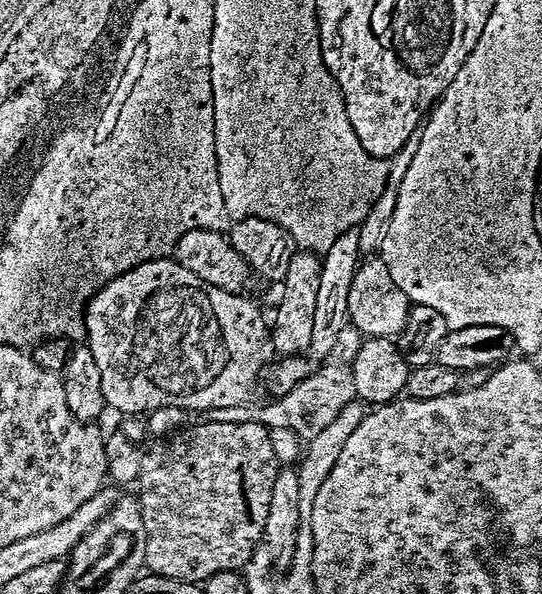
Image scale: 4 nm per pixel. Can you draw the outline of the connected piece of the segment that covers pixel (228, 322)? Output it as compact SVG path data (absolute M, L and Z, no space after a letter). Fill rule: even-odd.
M173 258L160 260L145 260L132 266L127 272L114 276L102 288L99 288L86 302L84 323L86 334L85 347L90 349L96 367L100 370L100 390L103 392L105 403L110 408L122 412L127 417L137 417L139 414L149 414L160 407L180 407L187 410L193 408L234 408L242 404L250 396L258 375L263 375L268 352L268 320L262 317L262 312L249 300L249 295L220 290L220 286L212 286L212 282L204 282L204 278L196 278L192 270L184 270Z

